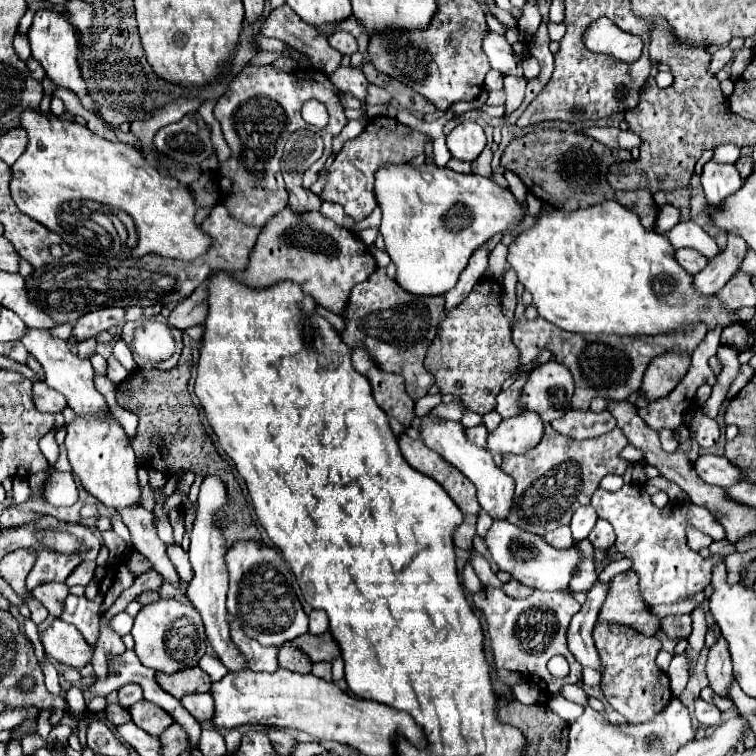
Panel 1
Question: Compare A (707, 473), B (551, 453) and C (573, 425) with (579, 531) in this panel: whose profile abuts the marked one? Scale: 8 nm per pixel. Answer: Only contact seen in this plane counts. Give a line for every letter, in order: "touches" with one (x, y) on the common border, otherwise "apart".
A: apart
B: touches (576, 510)
C: apart

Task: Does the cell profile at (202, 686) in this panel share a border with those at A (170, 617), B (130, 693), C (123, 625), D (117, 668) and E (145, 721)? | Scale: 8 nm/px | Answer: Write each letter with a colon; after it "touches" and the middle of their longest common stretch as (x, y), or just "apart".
A: touches (176, 671)
B: apart
C: apart
D: touches (164, 689)
E: apart

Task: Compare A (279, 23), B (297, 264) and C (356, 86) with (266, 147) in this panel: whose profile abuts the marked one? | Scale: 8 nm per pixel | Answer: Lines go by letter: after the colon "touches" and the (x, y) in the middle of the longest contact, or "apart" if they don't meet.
A: touches (320, 70)
B: touches (272, 215)
C: touches (333, 84)

